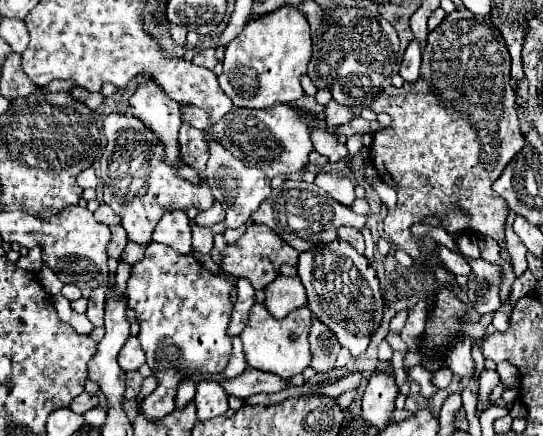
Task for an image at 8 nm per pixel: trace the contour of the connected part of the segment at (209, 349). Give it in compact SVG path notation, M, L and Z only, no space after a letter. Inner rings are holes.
M151 242L145 250L143 260L131 266L131 276L127 282L127 298L131 310L135 310L135 320L141 326L139 342L147 356L147 364L153 370L159 386L153 394L149 394L139 410L149 420L159 420L175 410L175 394L177 386L183 378L191 374L221 374L231 358L231 336L227 336L227 324L231 322L231 284L225 278L201 268L191 254L179 254L165 244Z

